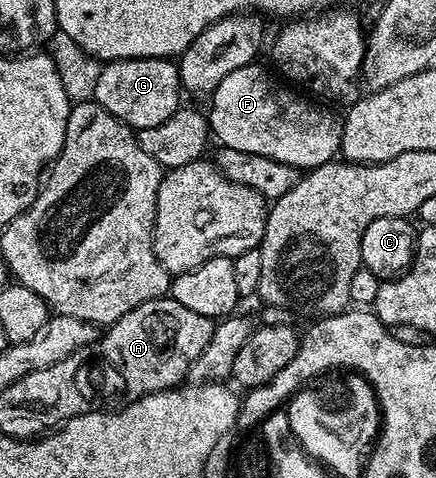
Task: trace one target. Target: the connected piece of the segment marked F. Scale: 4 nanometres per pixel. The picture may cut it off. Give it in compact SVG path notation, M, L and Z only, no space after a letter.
M251 64L236 68L236 72L228 72L228 76L224 76L214 89L208 109L213 137L219 138L217 141L221 145L236 148L236 152L268 156L268 160L280 160L280 164L294 166L299 172L335 161L342 148L339 115L325 110L322 107L325 105L295 92L289 85L273 82L266 75L265 68L258 65Z

